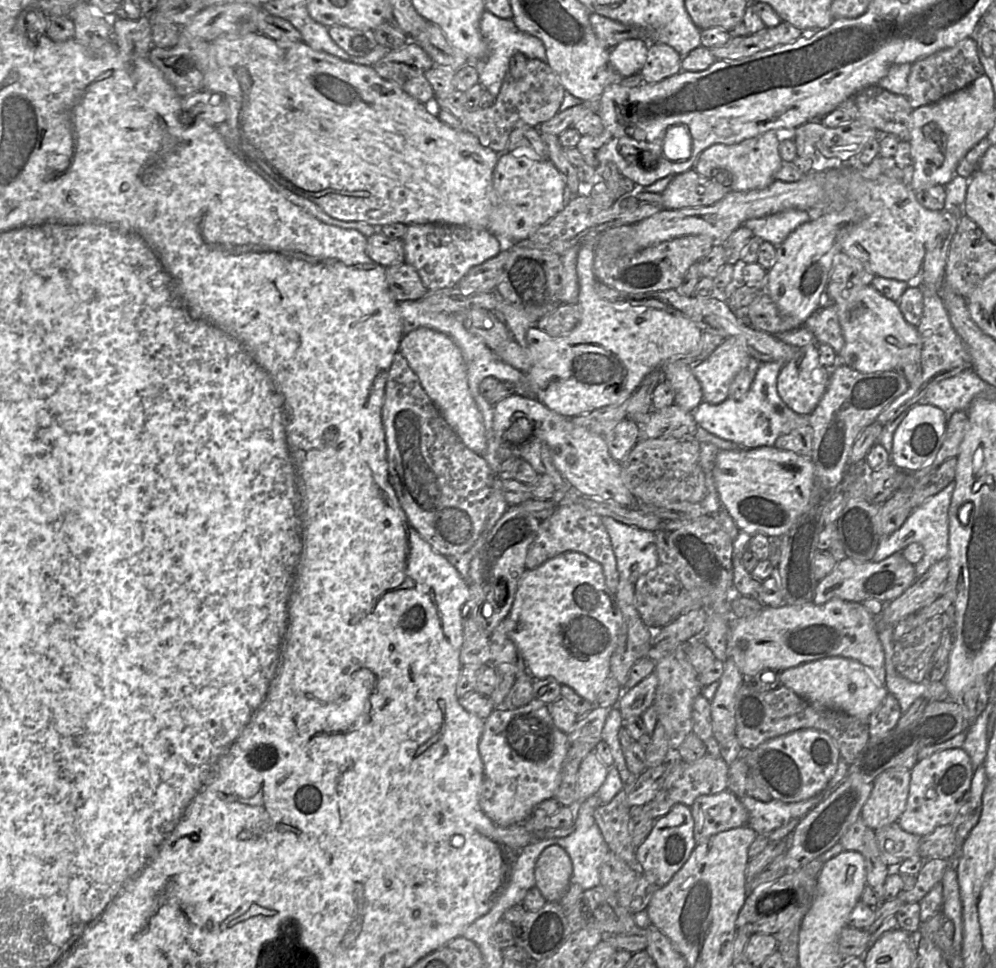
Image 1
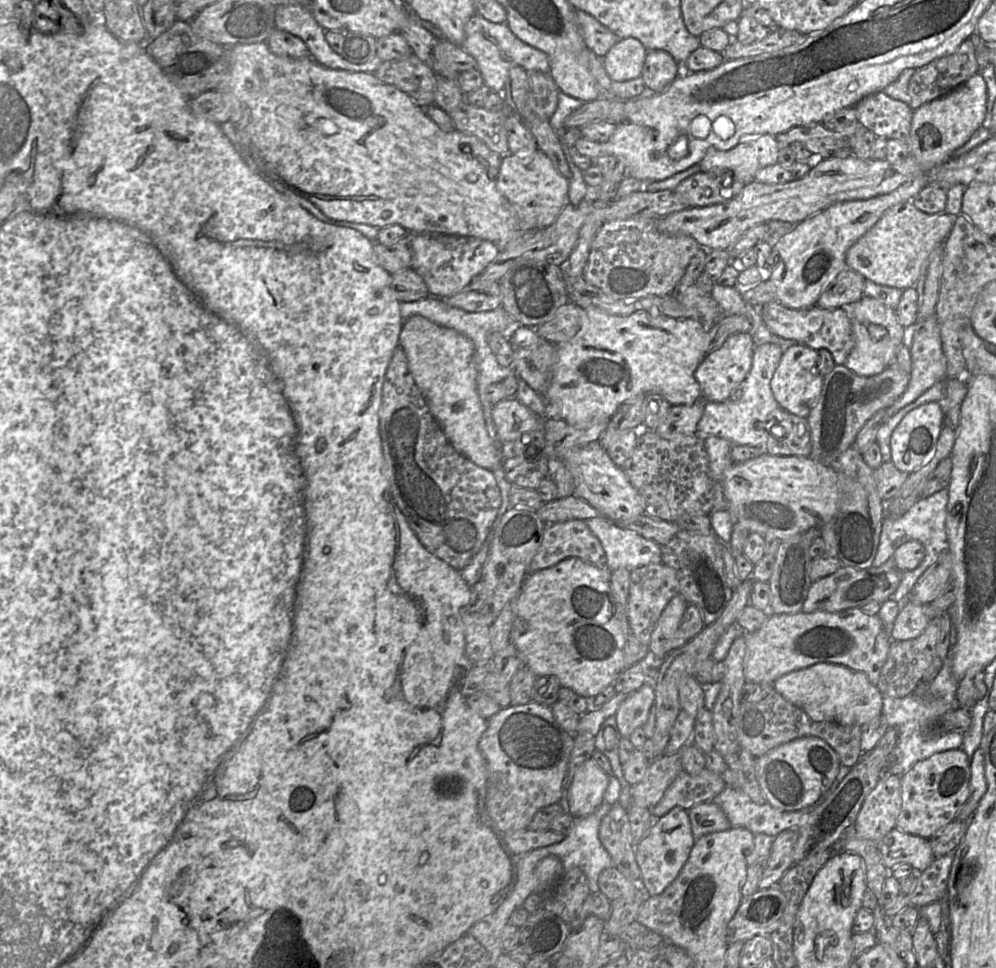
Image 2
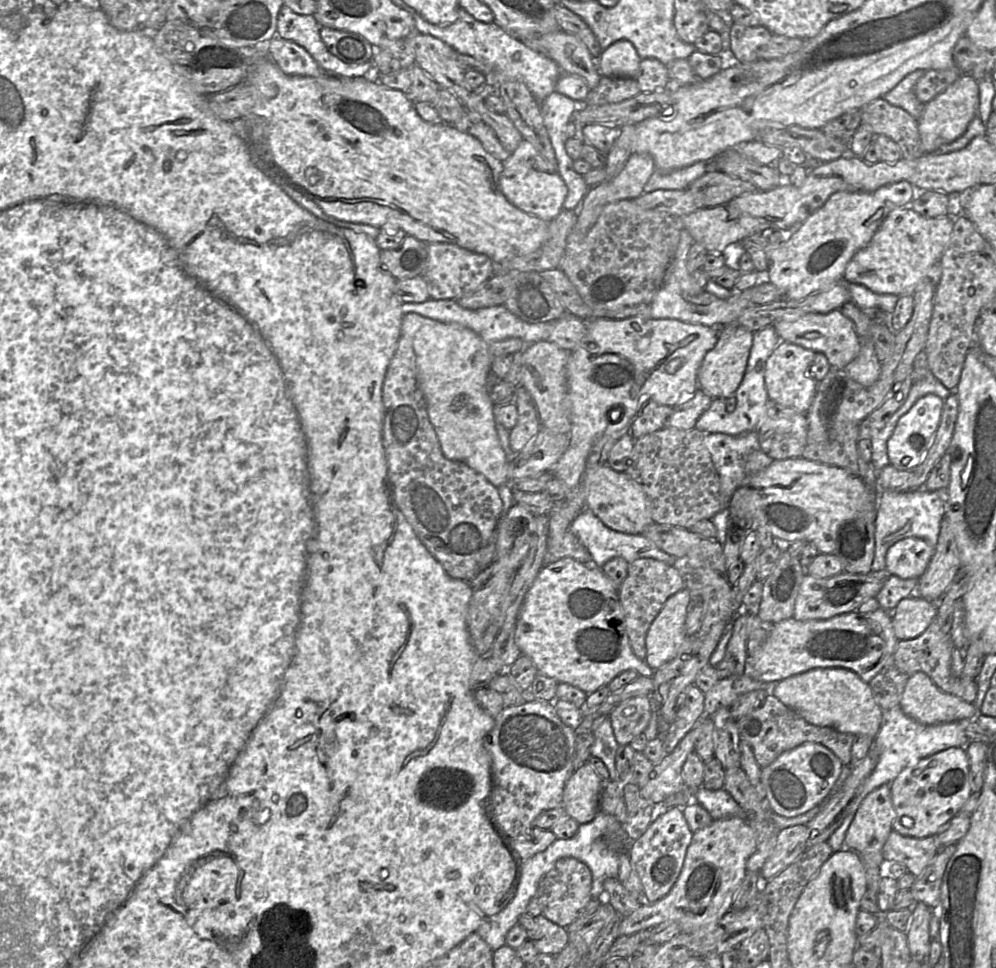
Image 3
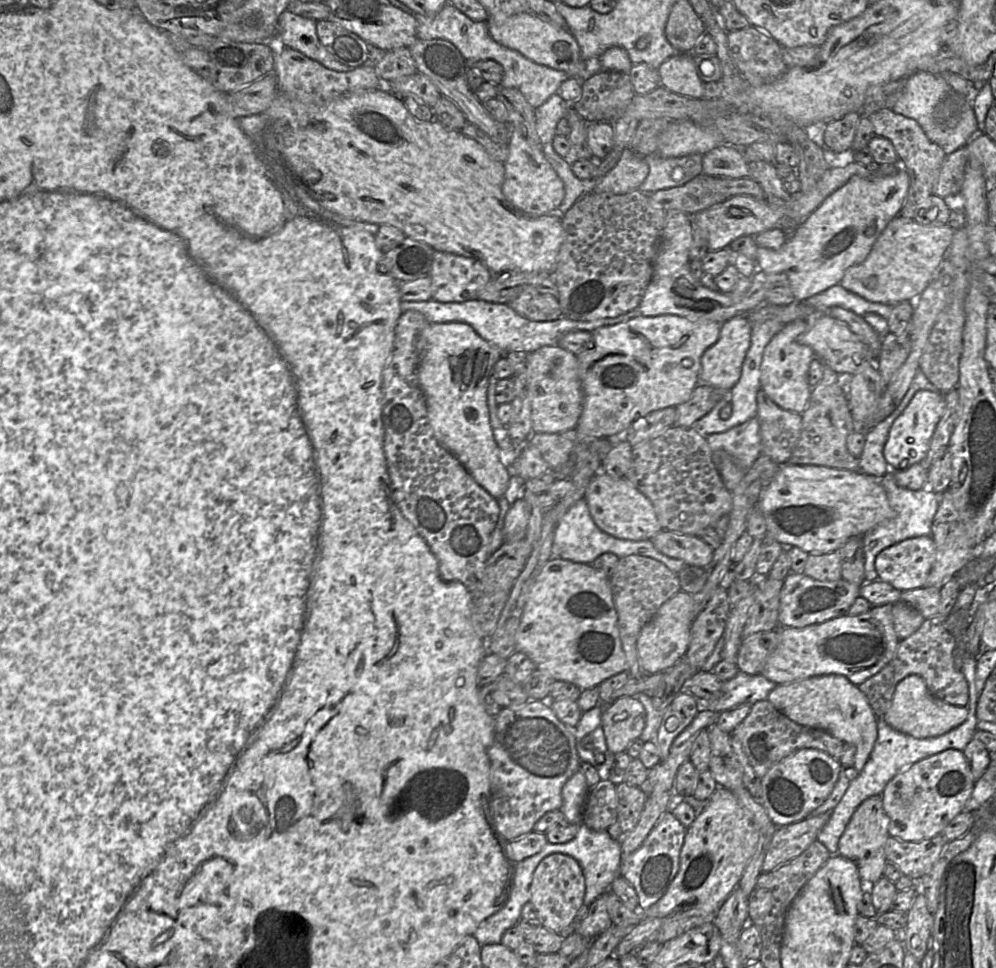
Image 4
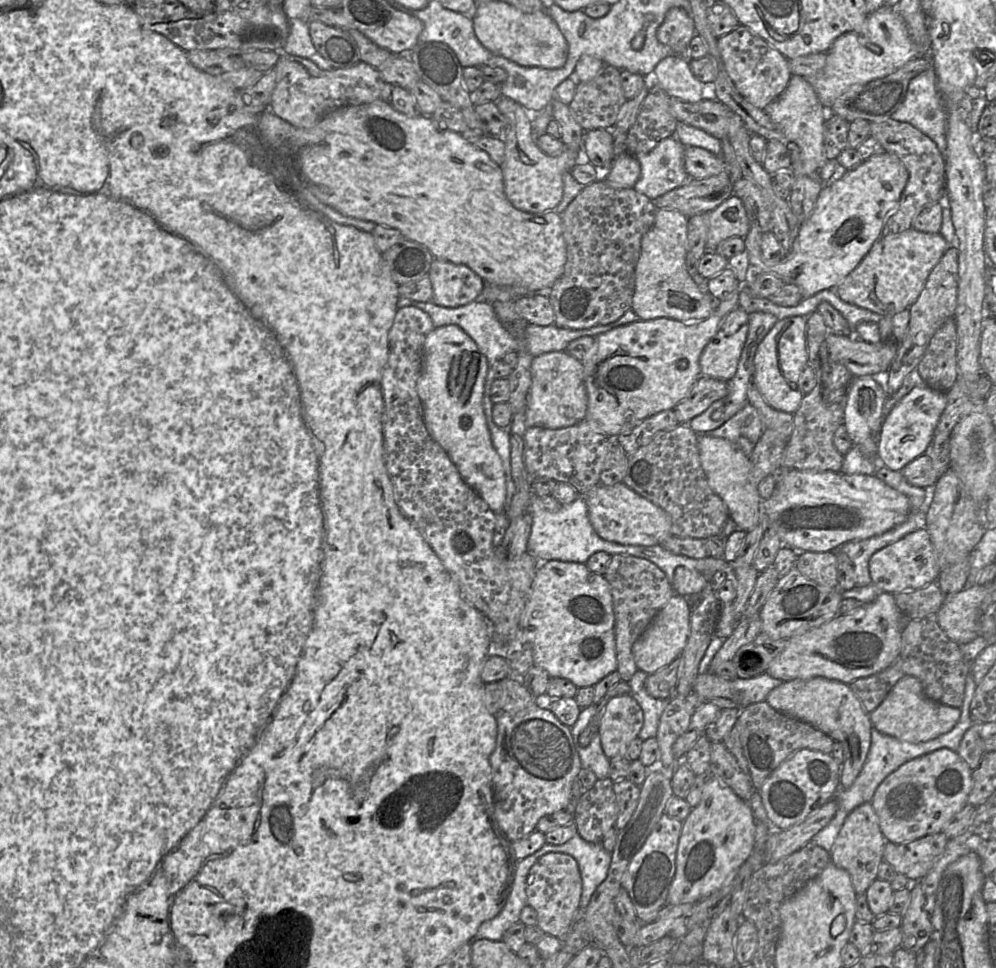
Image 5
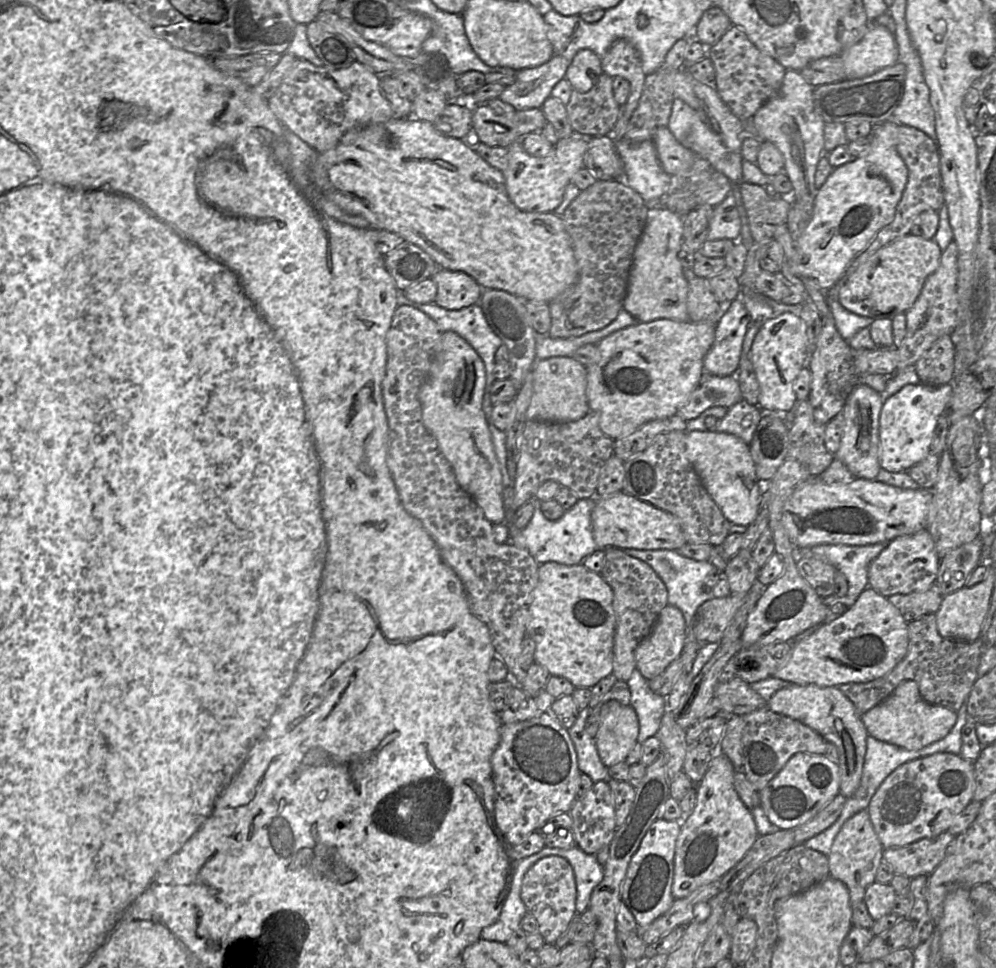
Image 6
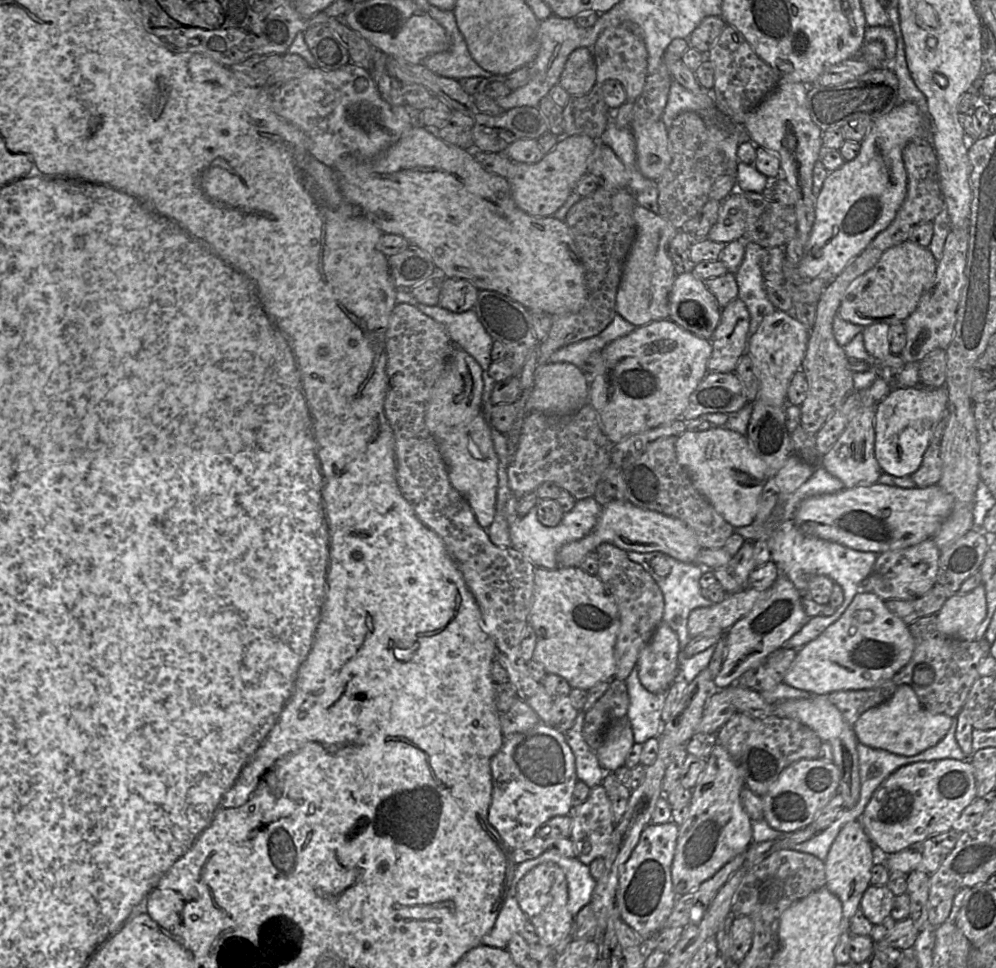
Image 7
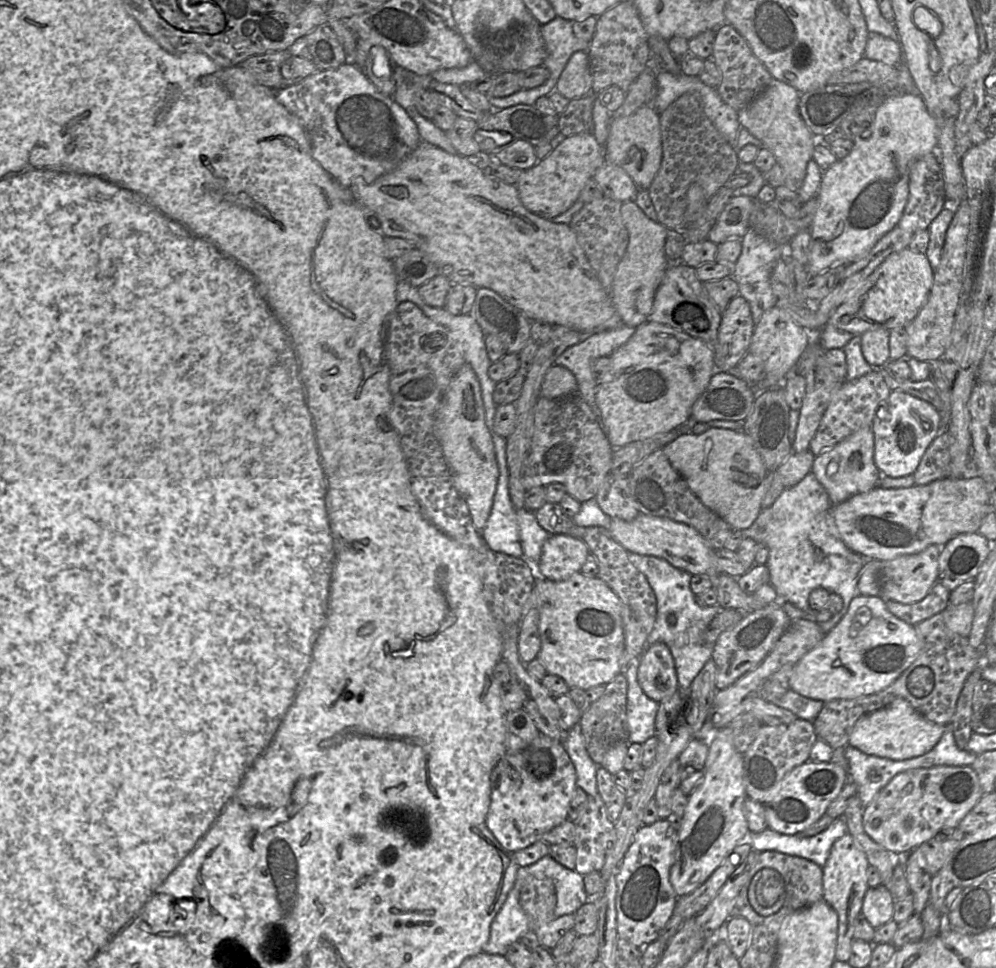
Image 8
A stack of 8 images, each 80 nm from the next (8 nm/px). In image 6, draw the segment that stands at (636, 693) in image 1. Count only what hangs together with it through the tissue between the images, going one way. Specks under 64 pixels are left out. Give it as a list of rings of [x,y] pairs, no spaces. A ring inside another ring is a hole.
[[[616,700],[606,703],[600,715],[600,726],[596,734],[596,747],[602,763],[609,768],[625,761],[637,742],[638,733],[639,720],[631,705],[622,705]]]

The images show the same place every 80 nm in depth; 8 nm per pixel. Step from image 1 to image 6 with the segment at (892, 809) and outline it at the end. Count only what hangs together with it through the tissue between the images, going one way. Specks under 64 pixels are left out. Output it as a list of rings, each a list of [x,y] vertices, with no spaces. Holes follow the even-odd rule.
[[[867,809],[849,818],[836,835],[828,856],[829,875],[842,881],[849,891],[851,905],[864,899],[866,888],[875,882],[875,875],[883,861],[884,847],[881,844]]]

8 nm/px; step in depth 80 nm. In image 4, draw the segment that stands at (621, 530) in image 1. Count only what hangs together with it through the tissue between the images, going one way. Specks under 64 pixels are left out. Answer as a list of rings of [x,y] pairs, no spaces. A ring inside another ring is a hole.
[[[585,497],[574,503],[561,517],[554,530],[551,558],[562,558],[577,563],[592,564],[604,553],[612,553],[618,557],[640,555],[663,563],[671,571],[678,573],[686,566],[683,560],[671,558],[659,552],[650,540],[632,541],[613,537],[598,528],[593,521]]]

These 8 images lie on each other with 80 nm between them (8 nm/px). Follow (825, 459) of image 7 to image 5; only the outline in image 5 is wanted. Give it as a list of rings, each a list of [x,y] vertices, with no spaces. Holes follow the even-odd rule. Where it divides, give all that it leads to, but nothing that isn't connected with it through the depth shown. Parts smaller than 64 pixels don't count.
[[[876,377],[853,378],[845,399],[844,425],[853,445],[865,456],[878,459],[878,434],[887,393]]]

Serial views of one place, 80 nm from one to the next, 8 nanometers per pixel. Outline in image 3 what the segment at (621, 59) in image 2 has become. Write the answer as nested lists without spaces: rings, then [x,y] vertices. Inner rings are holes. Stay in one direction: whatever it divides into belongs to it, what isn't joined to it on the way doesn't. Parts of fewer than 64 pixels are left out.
[[[618,40],[602,51],[598,68],[602,76],[635,78],[641,63],[635,46],[628,40]]]

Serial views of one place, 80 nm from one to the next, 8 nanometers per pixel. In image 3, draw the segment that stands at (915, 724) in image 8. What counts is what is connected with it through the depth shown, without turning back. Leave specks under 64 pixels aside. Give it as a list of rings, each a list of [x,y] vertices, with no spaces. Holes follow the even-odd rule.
[[[923,672],[908,679],[899,706],[907,716],[925,725],[976,718],[972,703],[943,692]]]

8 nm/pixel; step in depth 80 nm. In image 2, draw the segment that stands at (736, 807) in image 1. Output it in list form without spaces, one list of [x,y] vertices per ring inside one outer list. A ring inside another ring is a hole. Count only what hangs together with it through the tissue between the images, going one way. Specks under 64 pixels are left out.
[[[714,801],[699,803],[687,812],[695,840],[732,827],[726,814]]]

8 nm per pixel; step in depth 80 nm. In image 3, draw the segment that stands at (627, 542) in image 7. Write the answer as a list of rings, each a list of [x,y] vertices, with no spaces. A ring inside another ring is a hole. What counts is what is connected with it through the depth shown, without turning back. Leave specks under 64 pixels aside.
[[[604,464],[583,474],[586,489],[586,507],[608,528],[626,534],[642,534],[652,524],[649,498],[626,473],[617,472]]]

